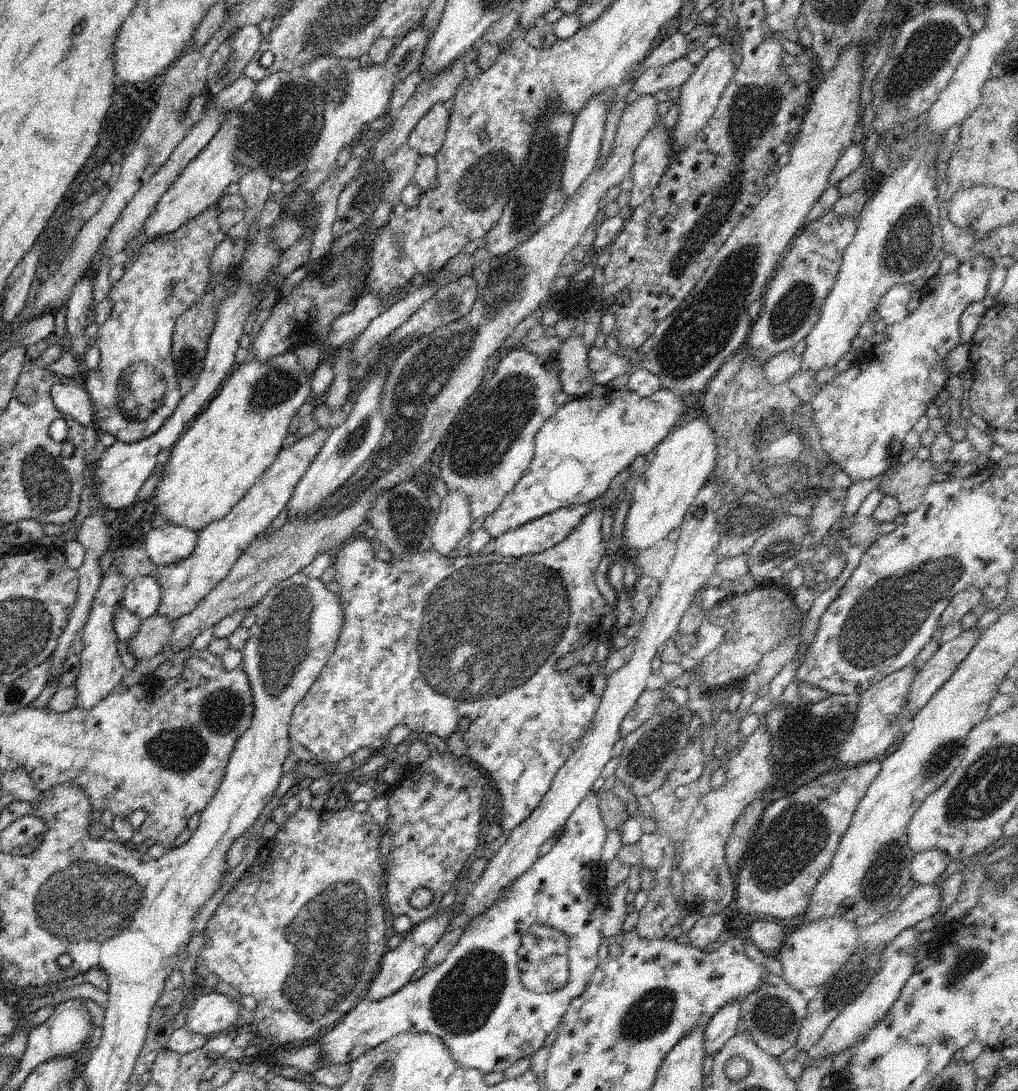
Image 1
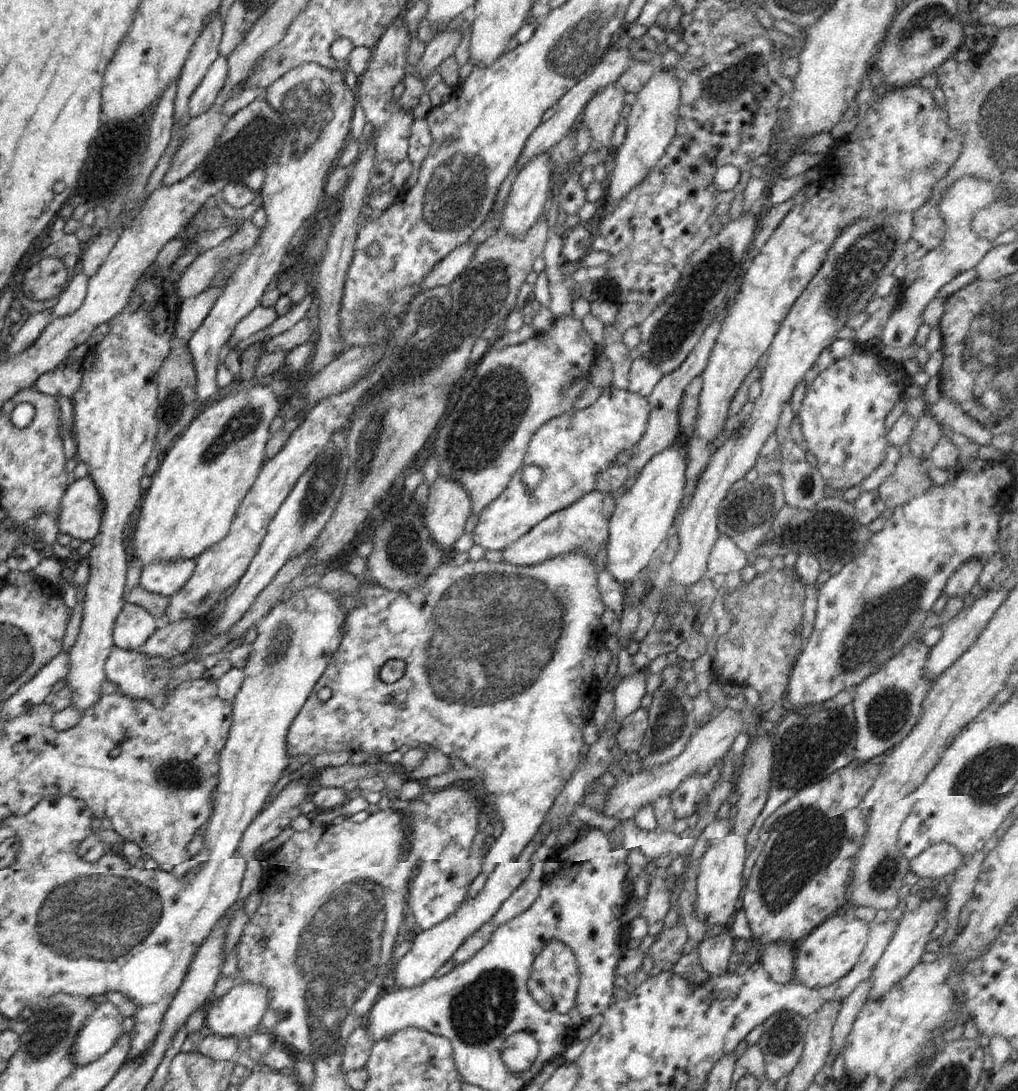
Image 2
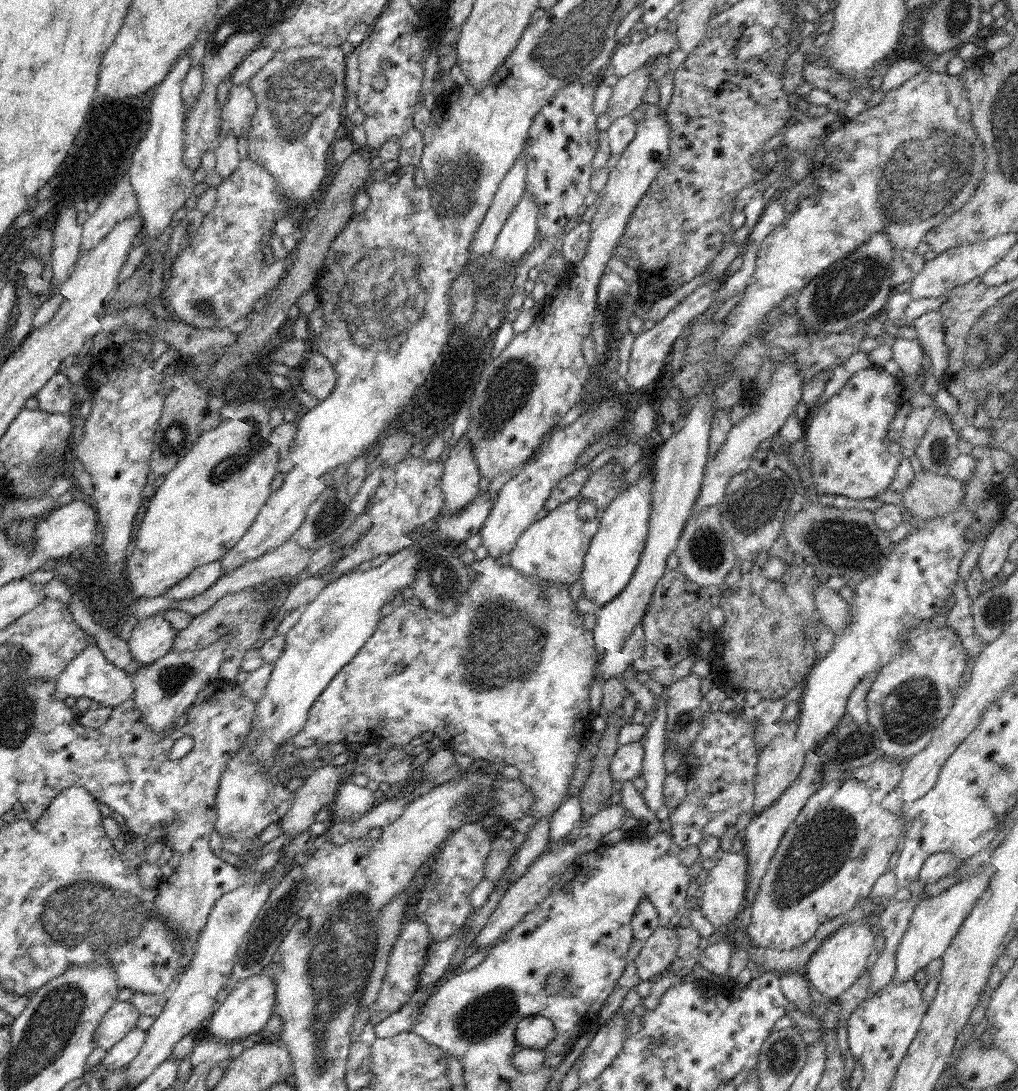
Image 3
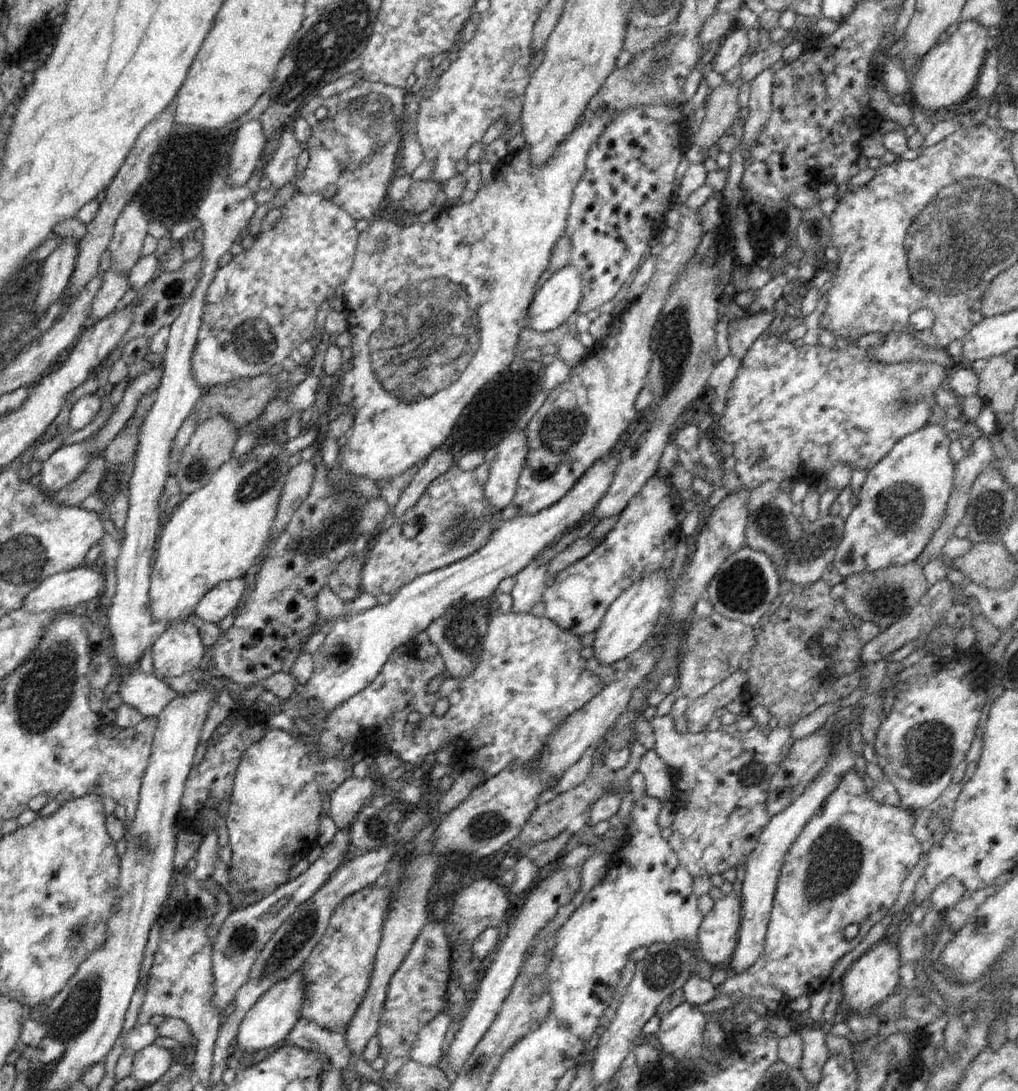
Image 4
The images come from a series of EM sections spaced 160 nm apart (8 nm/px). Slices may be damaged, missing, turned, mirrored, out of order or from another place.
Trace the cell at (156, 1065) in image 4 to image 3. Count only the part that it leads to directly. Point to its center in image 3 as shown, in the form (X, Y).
(119, 1057)

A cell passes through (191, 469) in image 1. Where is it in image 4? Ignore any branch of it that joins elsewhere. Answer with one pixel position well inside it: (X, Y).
(217, 534)

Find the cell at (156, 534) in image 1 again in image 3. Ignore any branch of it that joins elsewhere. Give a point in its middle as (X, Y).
(202, 579)

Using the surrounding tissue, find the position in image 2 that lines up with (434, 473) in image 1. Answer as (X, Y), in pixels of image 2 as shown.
(421, 484)

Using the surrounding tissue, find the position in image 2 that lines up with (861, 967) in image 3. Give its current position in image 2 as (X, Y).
(862, 950)

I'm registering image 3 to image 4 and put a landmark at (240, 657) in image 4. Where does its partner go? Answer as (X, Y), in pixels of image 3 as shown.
(221, 642)

